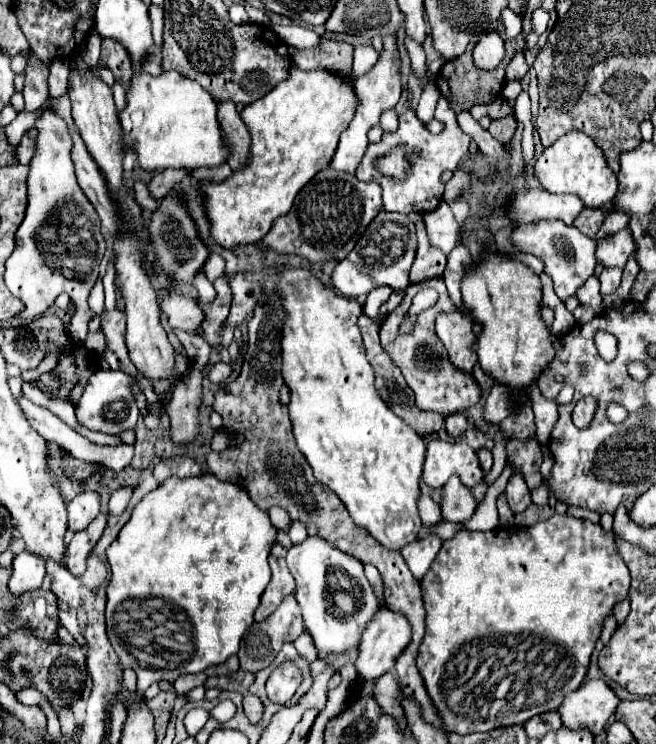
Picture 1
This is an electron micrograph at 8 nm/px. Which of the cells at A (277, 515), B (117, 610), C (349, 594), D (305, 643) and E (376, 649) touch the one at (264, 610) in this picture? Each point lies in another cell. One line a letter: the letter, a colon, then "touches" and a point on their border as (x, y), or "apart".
A: apart
B: touches (265, 588)
C: touches (291, 574)
D: apart
E: apart

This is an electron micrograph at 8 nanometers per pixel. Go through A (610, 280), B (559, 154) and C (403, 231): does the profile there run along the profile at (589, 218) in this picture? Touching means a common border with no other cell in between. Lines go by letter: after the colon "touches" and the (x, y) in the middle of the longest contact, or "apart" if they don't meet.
A: apart
B: touches (592, 207)
C: apart

